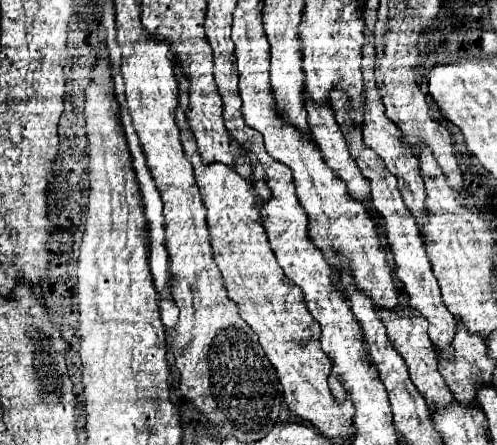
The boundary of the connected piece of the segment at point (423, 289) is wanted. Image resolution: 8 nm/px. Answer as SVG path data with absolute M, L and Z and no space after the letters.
M338 91L338 93L332 93L332 109L336 113L336 121L348 141L348 147L350 147L350 155L354 157L356 165L360 167L362 175L366 179L370 179L372 183L372 207L382 215L384 223L386 223L386 237L388 237L388 245L394 253L394 261L396 261L396 277L404 283L404 289L408 293L408 299L410 299L410 305L416 307L430 323L428 327L428 335L432 339L432 343L448 357L452 357L452 339L454 339L454 333L456 333L456 321L454 321L454 315L448 311L448 307L444 305L442 297L440 297L440 285L432 273L432 265L428 261L428 255L426 255L426 249L424 249L424 241L418 233L418 227L410 215L410 211L406 209L404 201L402 201L402 195L396 187L396 177L386 169L384 161L364 145L362 141L362 131L360 129L354 129L352 125L352 119L348 117L348 97Z

